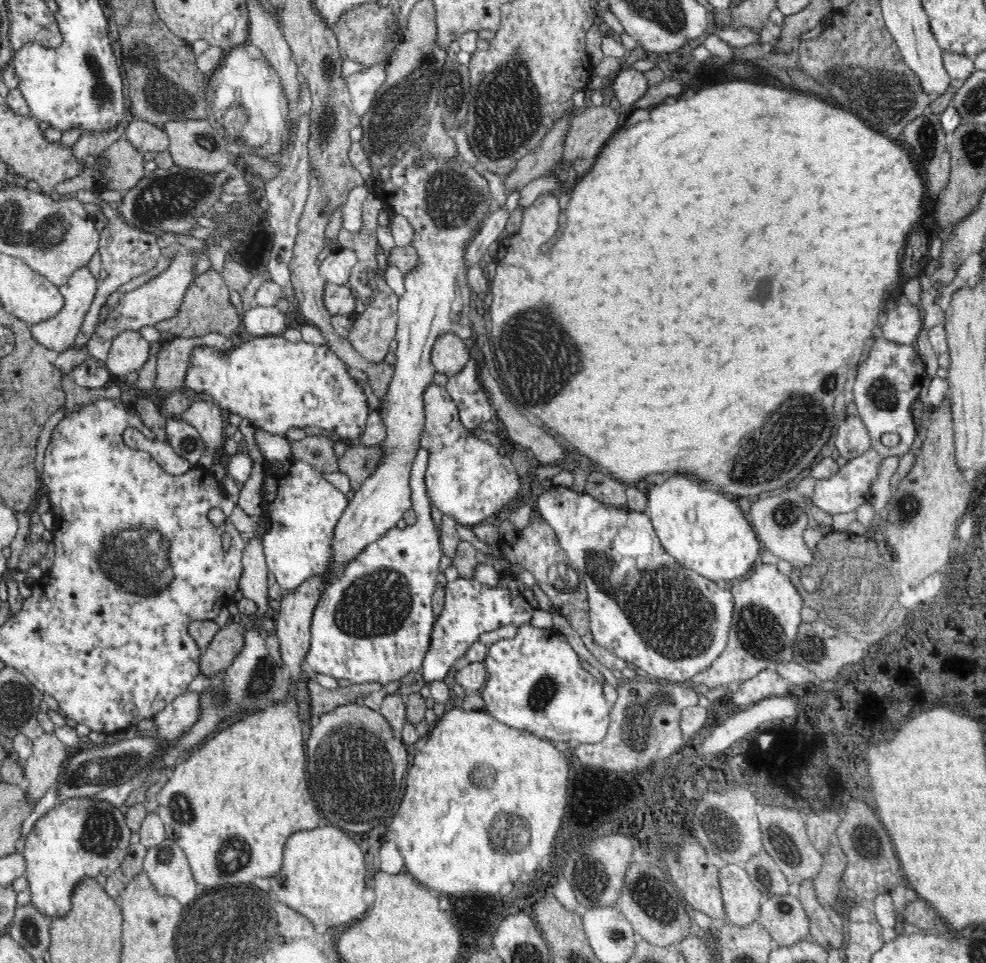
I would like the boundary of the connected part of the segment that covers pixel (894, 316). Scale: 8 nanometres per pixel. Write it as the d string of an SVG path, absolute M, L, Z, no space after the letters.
M906 299L895 301L891 311L883 314L885 340L900 345L915 345L921 331L922 320L916 305Z

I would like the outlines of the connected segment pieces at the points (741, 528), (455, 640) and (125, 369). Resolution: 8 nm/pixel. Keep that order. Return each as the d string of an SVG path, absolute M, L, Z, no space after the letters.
M674 474L664 484L652 484L646 512L666 552L684 567L729 586L729 582L748 575L759 562L762 544L745 514L734 504L734 498L712 490L704 482Z
M496 572L496 586L462 586L462 578L446 582L444 604L439 612L434 612L432 630L429 633L429 647L421 664L426 686L434 681L442 681L450 668L456 665L471 644L479 640L480 634L496 630L501 626L528 625L538 609L538 600L532 587L520 580L520 572Z
M122 332L112 340L108 360L109 374L117 380L132 371L140 371L149 359L149 343L141 332Z

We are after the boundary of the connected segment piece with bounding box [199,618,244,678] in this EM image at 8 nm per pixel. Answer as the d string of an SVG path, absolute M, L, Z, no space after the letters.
M231 618L224 628L218 629L208 646L201 651L200 672L208 678L218 671L228 670L243 646L244 624L235 622L234 618Z

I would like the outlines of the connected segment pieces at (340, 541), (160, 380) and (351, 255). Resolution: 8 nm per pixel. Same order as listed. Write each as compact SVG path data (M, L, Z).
M421 138L417 144L407 146L398 155L390 168L390 179L387 182L376 184L372 190L382 199L382 204L394 210L394 214L402 215L410 221L414 229L414 238L410 245L414 245L418 253L418 266L412 266L410 272L404 274L405 291L399 297L397 324L396 324L396 366L394 375L388 384L386 396L379 400L377 408L381 411L380 416L386 426L386 437L379 443L381 456L378 456L377 466L370 471L369 477L361 482L361 485L354 493L352 500L349 500L347 508L340 517L336 528L334 528L334 540L332 540L332 566L330 575L339 577L343 575L345 566L353 561L367 544L377 541L386 531L389 531L402 514L412 506L412 490L410 489L410 472L415 460L416 452L421 447L420 437L425 425L425 406L423 404L424 392L432 384L432 378L436 371L432 365L432 348L438 336L445 333L455 333L463 338L469 347L473 347L474 334L471 332L474 315L470 311L471 292L467 282L468 267L464 264L464 252L472 243L475 235L483 227L487 218L496 210L496 203L491 206L494 199L490 193L490 188L486 179L470 168L461 158L439 158L433 156L424 145Z
M218 333L164 341L158 352L155 388L167 395L184 390L184 380L191 368L191 356L199 347L210 347L220 352L228 352L234 348L231 340Z
M338 245L322 262L318 262L320 276L327 283L346 285L356 261L356 253L352 249Z

